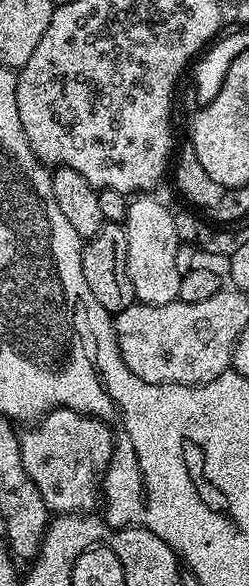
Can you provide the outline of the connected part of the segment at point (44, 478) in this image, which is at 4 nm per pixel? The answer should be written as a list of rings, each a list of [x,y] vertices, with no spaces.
[[[57,407],[54,411],[47,411],[37,421],[31,422],[29,425],[23,426],[18,436],[20,457],[23,458],[24,469],[27,470],[27,477],[31,479],[31,484],[36,485],[36,489],[40,491],[40,497],[47,505],[50,513],[60,515],[85,515],[95,510],[94,506],[100,503],[100,488],[102,486],[102,477],[106,474],[106,469],[110,465],[110,459],[114,455],[114,433],[110,430],[110,424],[99,419],[96,415],[82,415],[79,411],[73,411],[67,407]]]

